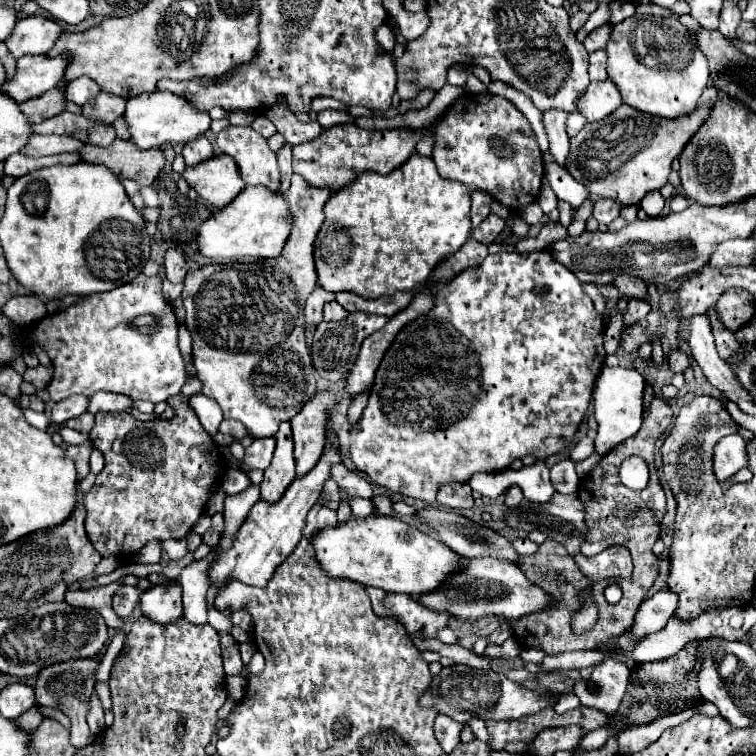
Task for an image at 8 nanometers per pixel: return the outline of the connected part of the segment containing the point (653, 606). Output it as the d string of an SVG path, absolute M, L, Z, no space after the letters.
M659 591L653 597L645 599L635 615L631 635L635 641L641 641L647 635L661 631L677 607L677 597L671 591Z

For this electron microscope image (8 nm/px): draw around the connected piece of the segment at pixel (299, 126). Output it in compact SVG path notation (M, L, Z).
M277 101L271 109L265 111L265 115L273 121L273 125L277 127L277 131L291 143L303 143L303 141L313 141L319 133L321 127L317 121L309 121L309 123L301 123L295 113L291 113L291 109L287 109L285 101Z

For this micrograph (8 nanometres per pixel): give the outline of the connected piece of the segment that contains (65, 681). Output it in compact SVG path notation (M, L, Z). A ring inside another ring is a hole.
M101 655L91 657L91 659L75 659L75 661L63 661L55 663L51 667L45 667L37 675L37 685L35 685L35 697L39 705L47 707L59 707L73 723L71 727L71 743L75 747L85 747L93 741L93 733L89 731L89 725L85 721L87 715L87 701L91 699L93 685L95 685L95 673L99 667Z

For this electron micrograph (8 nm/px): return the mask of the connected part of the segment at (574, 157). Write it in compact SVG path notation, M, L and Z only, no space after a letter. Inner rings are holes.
M711 103L695 109L679 119L661 119L643 111L621 105L609 117L587 123L571 137L571 151L565 161L565 171L589 191L589 201L611 199L621 205L637 205L647 191L661 189L667 183L671 161L679 157L687 141L703 125Z

